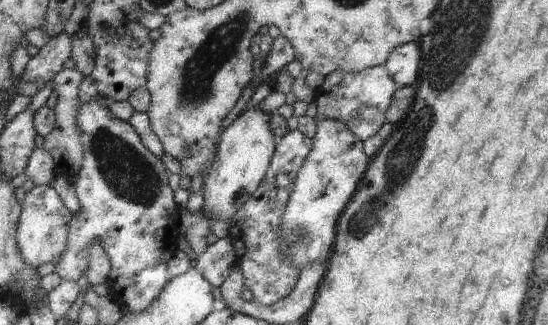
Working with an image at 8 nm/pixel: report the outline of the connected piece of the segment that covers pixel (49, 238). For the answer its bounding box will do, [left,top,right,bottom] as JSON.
[17,186,73,268]

